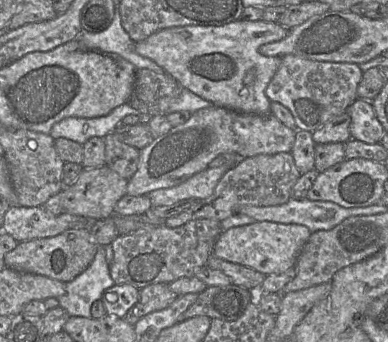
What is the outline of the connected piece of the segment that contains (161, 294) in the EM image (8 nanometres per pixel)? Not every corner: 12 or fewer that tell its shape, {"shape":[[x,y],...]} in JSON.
{"shape":[[166,283],[139,289],[124,319],[143,316],[170,306],[178,295]]}

